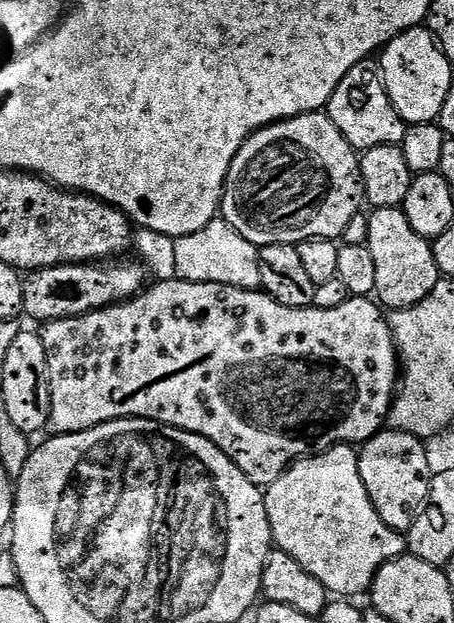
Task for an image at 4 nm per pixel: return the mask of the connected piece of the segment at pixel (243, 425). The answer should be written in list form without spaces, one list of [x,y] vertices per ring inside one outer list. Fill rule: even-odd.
[[[173,280],[162,281],[154,286],[151,284],[143,288],[137,297],[120,301],[106,309],[97,309],[79,317],[47,321],[41,326],[40,336],[48,355],[52,391],[49,428],[54,429],[55,434],[79,433],[102,425],[105,421],[119,421],[122,417],[145,417],[147,421],[174,425],[178,429],[206,437],[216,443],[216,447],[220,447],[224,455],[232,458],[236,467],[240,467],[240,471],[244,471],[244,475],[248,475],[248,479],[255,485],[269,487],[295,461],[301,461],[303,457],[324,453],[336,445],[365,443],[377,433],[383,432],[390,415],[390,406],[394,403],[396,390],[400,385],[400,354],[387,314],[370,297],[351,297],[340,307],[331,309],[289,309],[287,305],[281,305],[278,298],[265,291],[257,293],[254,289],[241,289],[240,286],[229,283]]]

